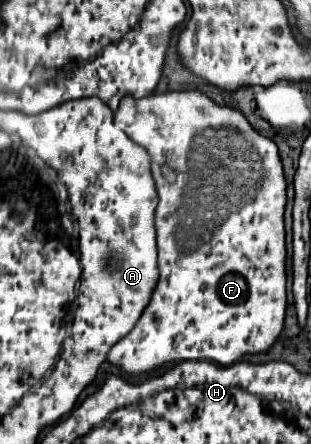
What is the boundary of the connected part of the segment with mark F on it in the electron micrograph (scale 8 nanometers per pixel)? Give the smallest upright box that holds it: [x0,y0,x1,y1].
[108,91,286,375]

